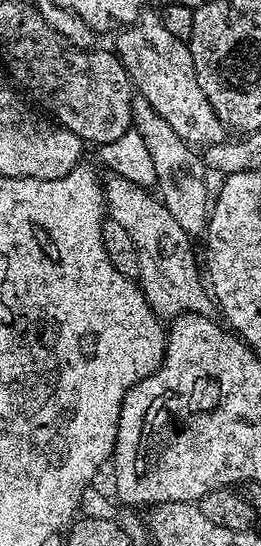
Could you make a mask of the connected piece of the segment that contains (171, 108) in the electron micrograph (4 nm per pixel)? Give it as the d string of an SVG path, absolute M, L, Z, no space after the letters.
M158 26L156 31L129 30L133 29L122 30L125 32L117 39L115 54L129 75L136 94L147 100L151 109L155 109L155 113L159 113L159 117L163 117L163 121L179 133L184 143L204 149L222 142L223 124L217 120L217 115L199 89L188 46L167 33L163 26Z

